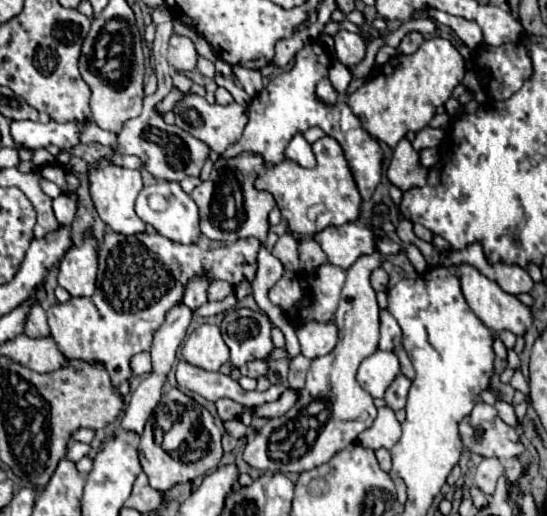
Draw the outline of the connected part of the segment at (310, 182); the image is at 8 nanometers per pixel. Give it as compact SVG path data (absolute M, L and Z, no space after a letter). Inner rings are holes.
M322 137L316 143L312 143L312 151L316 153L316 167L304 169L298 163L284 159L282 163L268 169L264 175L258 177L256 187L264 189L274 195L282 217L286 217L292 233L302 233L306 237L322 231L328 225L344 225L358 219L360 213L360 193L354 183L354 177L350 173L348 161L342 153L342 147L332 137ZM322 203L326 207L324 213L316 217L316 221L308 219L308 209L312 205Z

